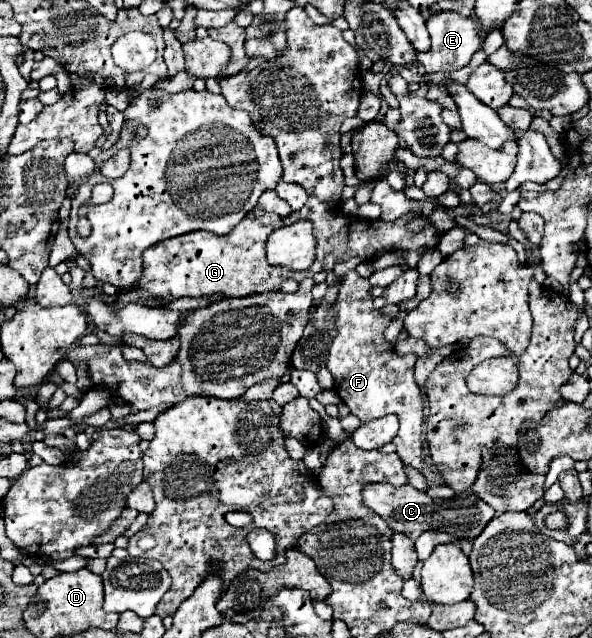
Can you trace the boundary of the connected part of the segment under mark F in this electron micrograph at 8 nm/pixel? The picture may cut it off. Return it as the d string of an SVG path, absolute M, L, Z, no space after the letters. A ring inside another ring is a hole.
M347 271L339 283L339 293L333 303L333 311L337 313L335 325L337 335L333 339L327 369L335 377L335 391L343 399L343 403L351 409L383 409L385 413L399 415L401 427L395 435L393 443L397 447L397 455L407 467L421 471L423 467L423 397L421 389L413 379L413 365L417 361L415 355L399 357L395 347L385 341L383 329L391 323L391 317L383 317L379 309L373 307L373 299L369 297L371 285L367 279L359 277L357 271ZM363 405L363 407L359 407Z

